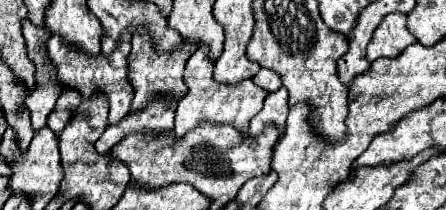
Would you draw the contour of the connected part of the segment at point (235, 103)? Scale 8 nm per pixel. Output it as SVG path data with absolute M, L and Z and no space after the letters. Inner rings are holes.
M199 47L191 59L185 65L183 83L187 85L185 97L177 103L175 109L175 137L181 139L187 131L193 131L201 121L231 125L241 135L247 135L249 121L257 115L257 111L263 107L263 99L267 93L257 87L251 79L245 79L239 85L219 85L213 81L213 63L207 59L207 49Z

